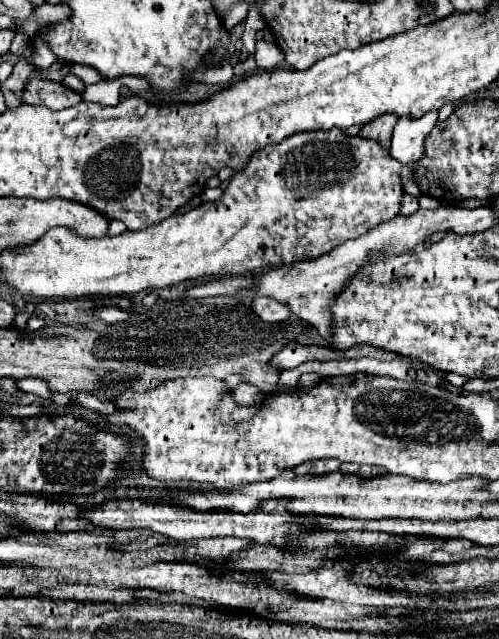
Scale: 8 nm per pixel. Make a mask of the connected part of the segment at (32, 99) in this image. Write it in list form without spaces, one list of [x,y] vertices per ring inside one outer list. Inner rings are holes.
[[[31,77],[25,91],[23,91],[23,103],[27,105],[43,105],[53,111],[61,111],[67,107],[73,107],[81,101],[81,95],[63,87],[55,81],[45,81],[39,77]]]

